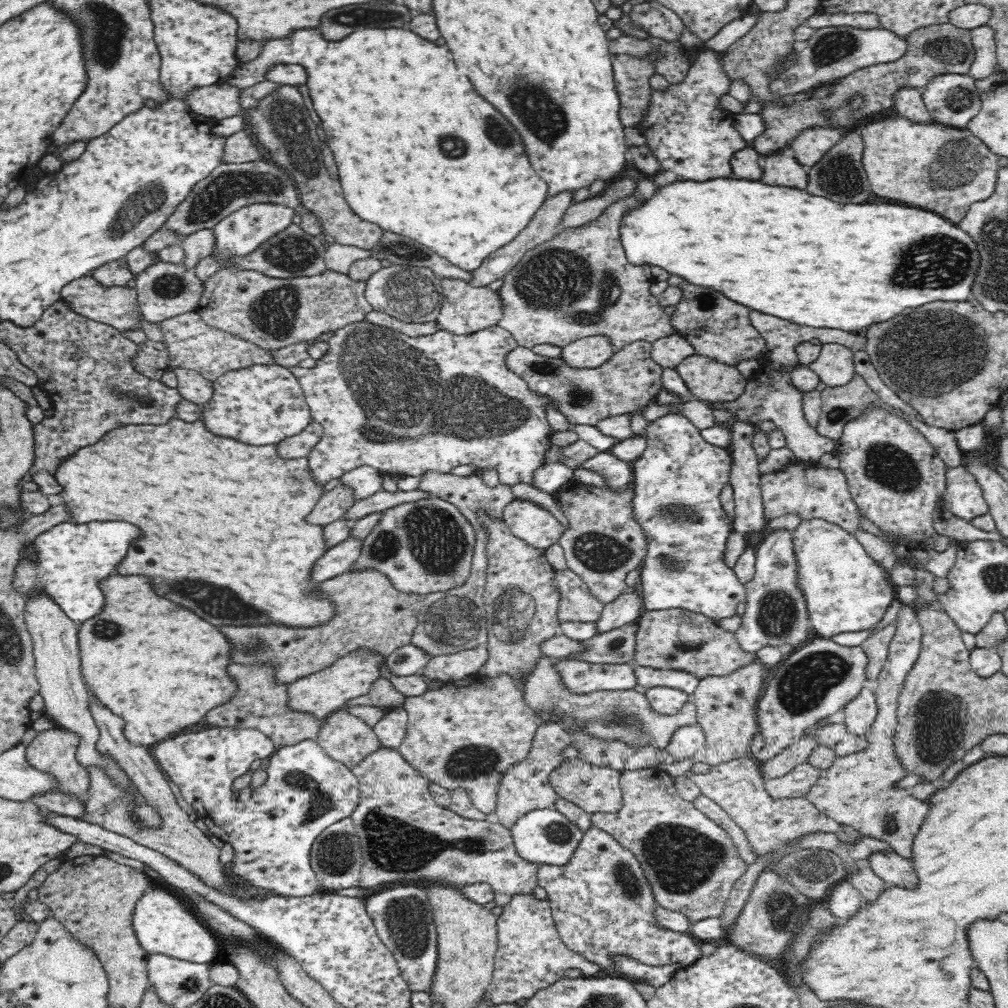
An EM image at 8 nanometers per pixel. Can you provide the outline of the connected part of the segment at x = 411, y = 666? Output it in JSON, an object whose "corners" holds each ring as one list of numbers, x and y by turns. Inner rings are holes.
{"corners":[[408,643,397,648,392,654,384,658,388,669,394,670,396,675,410,676,416,675,433,656,428,651]]}

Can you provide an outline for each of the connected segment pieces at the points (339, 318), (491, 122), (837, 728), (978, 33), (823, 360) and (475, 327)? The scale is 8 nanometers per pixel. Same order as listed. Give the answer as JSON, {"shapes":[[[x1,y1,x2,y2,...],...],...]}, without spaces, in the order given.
{"shapes":[[[248,269,221,270,204,283,195,311,212,328,235,334,264,350,276,350,286,346,312,342,322,334,342,328,349,322,358,322,372,312,372,305,365,297,365,282,351,280,347,274,326,269,314,276,296,278,272,278]],[[366,28,362,32,356,30,356,32,352,32,346,38,336,40,336,42,322,40,318,30,298,30,284,40,274,40,274,42,261,44,261,54,252,62,236,66,225,83,238,89,248,88,257,82,264,81,264,72,272,64,298,64,306,69,306,75,308,75,306,88,310,92,310,98,314,98,312,100,314,108,316,108,316,112,322,120,322,126,326,130,330,148,334,152,334,158,338,164,340,184,342,184,345,199,352,206,351,209,360,218,371,223,374,222,374,225,378,225,381,229,392,230,392,232,410,236,410,238,414,234,416,242,428,246,430,250,434,250,436,254,448,259,452,264,466,272,478,268,482,260,491,252,502,248,516,234,522,232,549,197,548,184,534,170,530,156,528,156,528,150,526,150,524,140,518,134,518,130,508,122,508,118,504,114,500,114,488,100,484,100,470,86,468,78,466,78,466,84,458,84,460,82,458,68,456,68,446,46,436,46,436,44,428,42,426,38,420,38,418,34,404,30,404,28]],[[842,722,820,725,811,732,811,736,815,742,832,748,835,754,840,756,846,756,867,747,865,735,852,734]],[[984,25,972,28,970,35,975,50,975,62,972,64,969,76,975,82,984,81,993,74,998,62,994,31]],[[822,344,818,358,808,367,830,388,848,384,855,375,851,349,841,344]],[[442,278,443,291,441,309,437,316,439,329,448,330,454,334,470,334,497,325,503,317,503,306,498,291,487,287,470,286,458,278]]]}

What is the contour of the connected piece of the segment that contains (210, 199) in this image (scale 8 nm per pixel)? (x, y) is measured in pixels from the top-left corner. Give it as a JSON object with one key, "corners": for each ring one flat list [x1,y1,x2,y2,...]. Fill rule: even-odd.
{"corners":[[265,160,242,164,220,163,208,176,193,186,189,195,169,214,162,230,169,230,182,238,190,236,200,230,213,229,228,214,255,202,274,202,288,208,296,208,300,204,299,194,290,173]]}

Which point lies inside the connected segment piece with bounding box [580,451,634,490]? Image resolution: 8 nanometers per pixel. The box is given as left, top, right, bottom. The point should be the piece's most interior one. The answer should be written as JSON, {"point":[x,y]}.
{"point":[618,472]}

